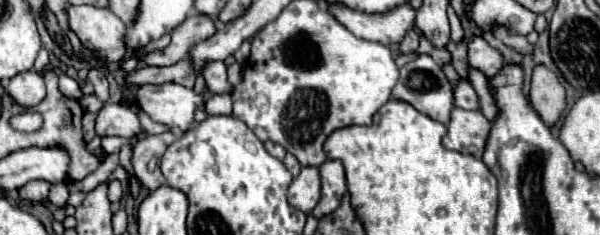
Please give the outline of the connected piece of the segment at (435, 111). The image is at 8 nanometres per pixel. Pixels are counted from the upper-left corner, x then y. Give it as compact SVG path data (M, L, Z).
M418 56L414 62L408 62L400 68L400 78L392 90L392 98L412 104L418 112L430 116L432 120L438 120L442 124L448 124L450 110L454 108L452 102L452 84L446 80L442 68L434 62L432 56Z

